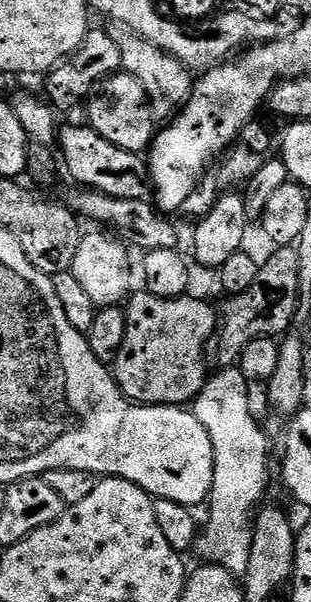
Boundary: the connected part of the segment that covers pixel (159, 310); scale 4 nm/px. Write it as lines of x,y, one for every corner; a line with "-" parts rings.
132,293
126,303
125,311
127,316
127,334
121,344
118,354
113,361
113,373
115,383
123,390
126,398
130,398
136,404
146,404
149,406
183,406
190,403
203,390
203,386
208,380
209,369
207,370
207,341
214,339
217,334
217,310
214,310
207,302
202,302
199,298
184,296
181,298
158,298
149,293

